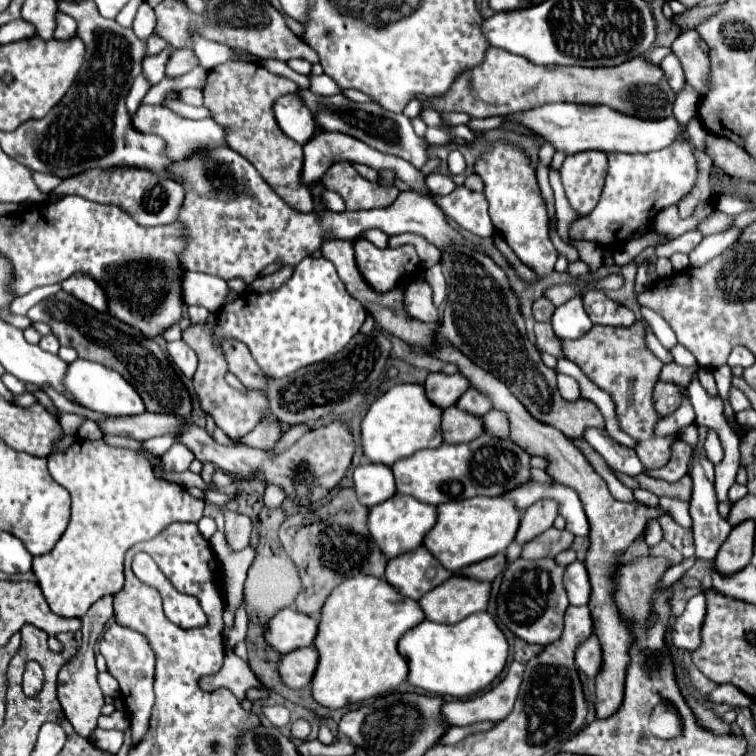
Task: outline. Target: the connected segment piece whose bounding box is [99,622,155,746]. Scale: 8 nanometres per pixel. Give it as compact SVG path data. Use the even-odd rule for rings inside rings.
M111 624L103 638L99 640L99 652L107 660L107 670L111 676L119 682L121 690L121 700L125 704L125 710L131 716L131 738L133 746L137 746L143 736L149 730L149 720L151 720L151 710L155 702L155 692L153 692L153 674L155 674L155 654L149 644L149 640L141 632L133 632L127 626L121 624Z

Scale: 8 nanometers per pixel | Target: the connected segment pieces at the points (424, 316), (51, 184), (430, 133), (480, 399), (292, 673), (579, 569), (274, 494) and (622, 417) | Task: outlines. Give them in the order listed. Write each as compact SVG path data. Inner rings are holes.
M413 280L405 288L405 308L411 318L421 322L437 322L439 312L431 300L431 286L425 280Z
M33 172L33 178L37 180L37 186L41 192L51 192L61 182L61 178L53 174L41 174L41 172Z
M429 128L425 134L425 140L431 144L449 144L455 136L449 130L439 130L439 128Z
M469 388L469 390L457 400L455 406L461 408L461 410L465 410L465 412L469 412L469 414L473 414L473 416L477 416L477 418L485 416L485 412L491 410L489 398L483 396L481 392L477 392L475 388Z
M313 646L297 648L281 656L277 664L277 674L281 682L289 688L307 688L309 676L313 676L313 664L317 664L317 650Z
M573 562L565 568L563 584L565 584L565 590L567 590L569 602L573 606L583 606L583 604L589 602L591 586L589 586L589 578L587 578L583 562Z
M275 484L267 486L267 490L265 490L265 504L267 504L269 508L281 506L283 500L285 500L285 492L283 492L279 486L275 486Z
M637 320L629 328L593 326L585 336L561 342L565 356L575 362L595 386L611 394L619 428L639 442L635 452L640 461L649 470L661 468L669 460L669 444L675 436L657 438L653 434L653 426L659 416L653 410L651 392L657 382L659 370L663 368L663 362L645 344L645 322Z

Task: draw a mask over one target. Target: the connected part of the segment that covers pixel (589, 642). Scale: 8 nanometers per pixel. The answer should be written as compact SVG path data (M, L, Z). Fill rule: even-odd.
M595 632L577 646L575 664L587 678L595 678L599 674L603 666L603 650Z

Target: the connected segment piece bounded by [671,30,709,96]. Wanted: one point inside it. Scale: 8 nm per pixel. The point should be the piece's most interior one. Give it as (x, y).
(692, 51)

